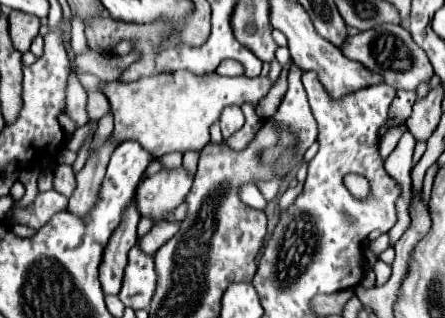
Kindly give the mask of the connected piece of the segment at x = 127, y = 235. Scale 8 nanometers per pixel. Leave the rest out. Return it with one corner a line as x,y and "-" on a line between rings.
133,203
125,211
121,225
115,229
113,237
105,247
103,263
99,267
99,281
105,295
117,295
121,289
123,269
127,265
127,253
137,243
137,223
139,223
139,213

